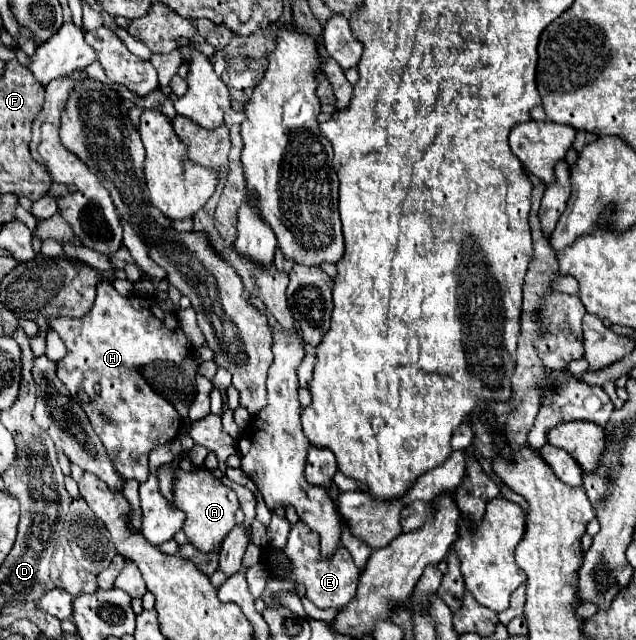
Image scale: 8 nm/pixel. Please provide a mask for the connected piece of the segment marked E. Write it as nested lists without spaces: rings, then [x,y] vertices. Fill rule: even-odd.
[[[297,521],[295,525],[291,525],[291,531],[289,531],[289,539],[287,539],[287,545],[281,549],[281,553],[291,561],[291,575],[289,577],[275,577],[271,575],[269,577],[269,583],[261,595],[261,599],[265,601],[267,607],[281,607],[281,603],[277,601],[277,597],[281,593],[295,593],[297,597],[307,597],[313,605],[317,605],[319,609],[329,609],[329,607],[345,607],[353,593],[357,591],[357,577],[359,577],[359,569],[355,567],[353,559],[351,559],[351,553],[339,545],[337,553],[331,555],[331,557],[323,557],[321,551],[319,551],[319,537],[317,533],[313,533],[305,521]],[[295,585],[303,585],[305,587],[305,595],[299,595],[297,593],[297,587]]]

